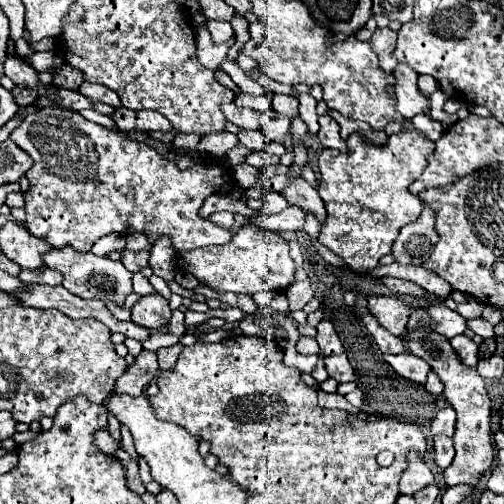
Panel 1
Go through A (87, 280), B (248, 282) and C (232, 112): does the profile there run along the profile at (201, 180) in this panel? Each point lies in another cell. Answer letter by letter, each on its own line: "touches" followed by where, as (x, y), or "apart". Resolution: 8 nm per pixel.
A: touches (72, 247)
B: touches (206, 246)
C: apart

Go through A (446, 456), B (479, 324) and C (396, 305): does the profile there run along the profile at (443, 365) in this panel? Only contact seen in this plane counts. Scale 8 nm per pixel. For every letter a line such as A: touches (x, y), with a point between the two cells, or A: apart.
A: touches (454, 454)
B: apart
C: touches (407, 320)

